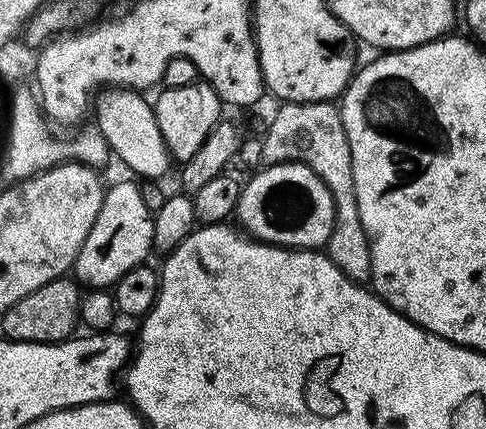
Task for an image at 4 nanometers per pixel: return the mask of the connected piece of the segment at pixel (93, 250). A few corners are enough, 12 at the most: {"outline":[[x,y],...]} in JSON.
{"outline":[[142,185],[106,187],[77,255],[86,289],[112,289],[154,251]]}

